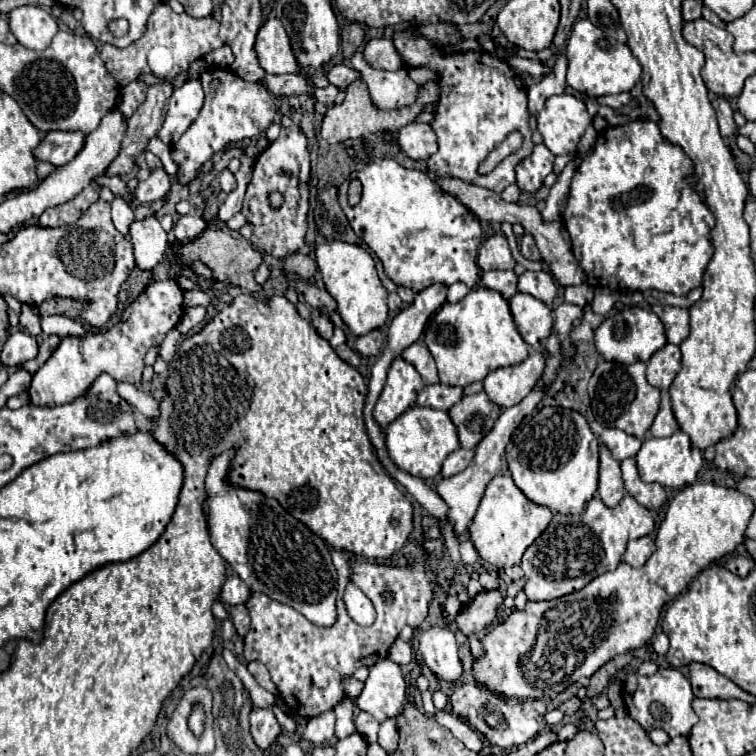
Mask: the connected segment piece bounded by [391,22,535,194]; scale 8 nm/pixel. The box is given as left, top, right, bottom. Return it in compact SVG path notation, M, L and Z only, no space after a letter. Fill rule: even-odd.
M415 22L411 28L395 32L391 40L405 66L429 68L437 74L439 102L431 128L437 134L439 150L427 160L427 170L439 176L451 176L481 188L489 188L497 194L501 194L505 186L515 184L515 166L533 152L535 144L531 142L527 88L523 80L511 70L511 66L485 50L443 54L437 42L427 40L419 32L415 32ZM513 130L519 130L523 134L523 146L501 160L493 172L485 176L479 174L477 168L481 160L487 158L489 152L495 150Z

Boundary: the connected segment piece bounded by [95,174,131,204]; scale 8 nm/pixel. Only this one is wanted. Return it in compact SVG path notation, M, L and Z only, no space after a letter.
M101 174L101 176L97 176L95 180L97 180L97 184L99 184L99 186L103 184L103 186L107 186L113 194L121 196L127 204L131 202L131 190L129 190L129 186L127 186L127 182L125 182L125 180L121 180L121 178L117 178L117 176L115 176L115 178L107 178L107 176L103 176L103 174Z

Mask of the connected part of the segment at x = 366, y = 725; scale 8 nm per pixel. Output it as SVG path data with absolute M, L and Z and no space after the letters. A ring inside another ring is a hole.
M359 712L357 718L355 718L355 728L357 732L371 744L371 742L377 742L377 732L379 732L379 722L367 714L367 712Z

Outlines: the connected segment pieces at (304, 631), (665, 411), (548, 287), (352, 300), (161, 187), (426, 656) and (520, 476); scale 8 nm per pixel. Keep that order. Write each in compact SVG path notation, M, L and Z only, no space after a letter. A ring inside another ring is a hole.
M331 550L333 564L339 574L337 586L337 622L333 624L333 632L321 630L311 624L303 614L295 608L251 608L251 630L245 636L245 660L259 660L267 666L273 684L277 686L283 702L289 710L303 718L319 716L331 710L339 700L343 700L345 692L341 686L343 676L351 676L359 666L373 666L375 662L387 658L387 652L395 638L399 636L403 626L411 626L417 630L427 616L431 592L435 586L435 576L429 574L423 564L415 566L383 566L359 562L355 564L355 576L351 576L351 568L345 562L341 550ZM349 578L363 590L365 596L371 598L377 610L377 618L371 626L357 626L343 604L343 590ZM385 592L391 594L391 600L385 600Z
M661 392L661 406L659 406L659 412L649 428L651 436L671 436L675 430L679 430L679 424L673 416L673 410L671 410L671 400L669 400L669 394L667 392Z
M547 270L541 272L523 272L519 276L519 292L531 294L535 298L539 298L541 302L545 302L547 306L553 304L553 298L557 296L557 286L553 276Z
M327 242L327 246L317 248L317 262L319 268L327 272L327 292L337 302L341 320L355 336L363 336L387 322L387 290L377 276L375 260L365 248L347 242Z
M153 170L151 176L145 180L145 182L139 182L137 190L133 192L133 202L131 202L131 208L137 208L139 204L143 202L149 202L149 200L161 200L171 188L171 182L169 182L169 176L165 170Z
M431 626L419 634L419 650L423 664L439 678L455 682L463 674L461 660L457 656L457 642L451 630Z
M547 406L541 408L533 418L529 418L523 428L513 436L513 448L507 454L507 464L519 490L535 504L547 506L561 514L583 514L587 502L597 492L597 472L599 472L599 440L593 436L587 420L579 412L567 408Z

